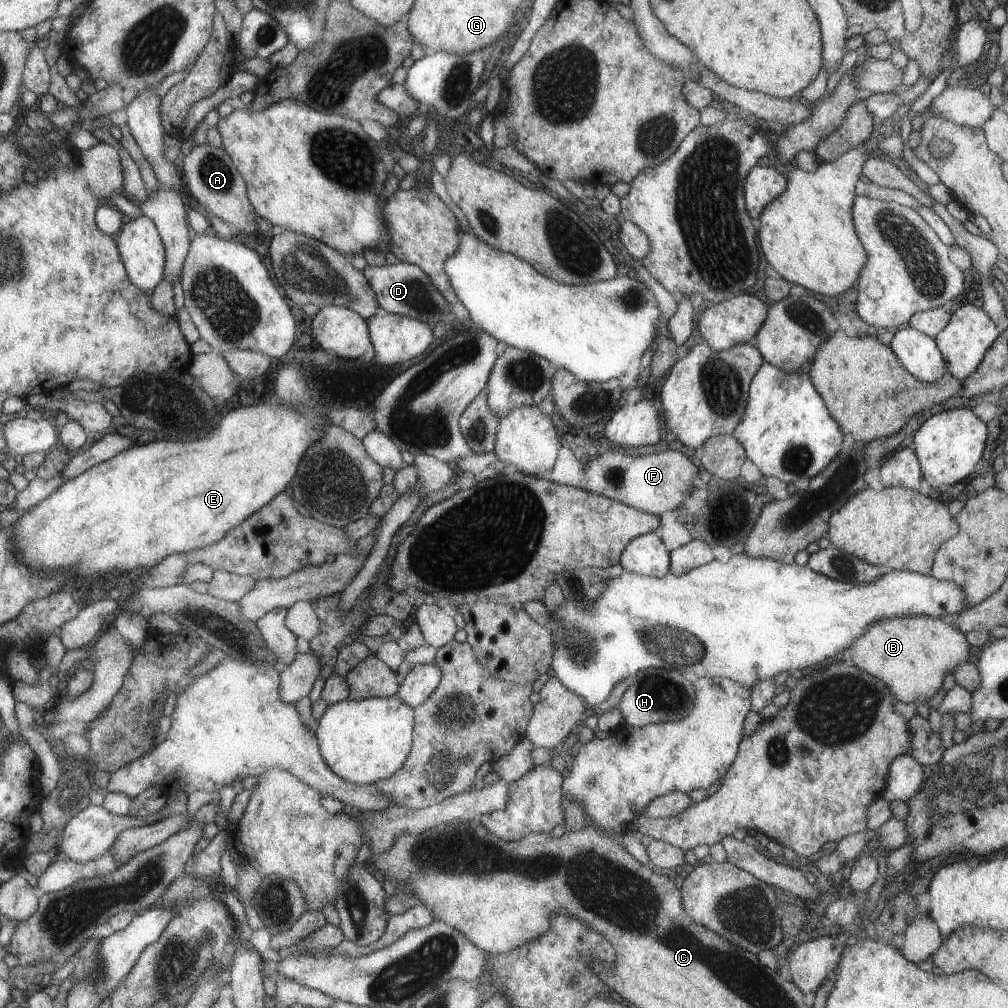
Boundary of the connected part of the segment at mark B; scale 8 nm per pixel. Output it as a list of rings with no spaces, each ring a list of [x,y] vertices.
[[[925,615],[883,619],[869,625],[857,641],[844,653],[846,660],[879,680],[901,702],[924,703],[939,688],[943,676],[969,658],[966,635],[946,626],[941,618]]]

